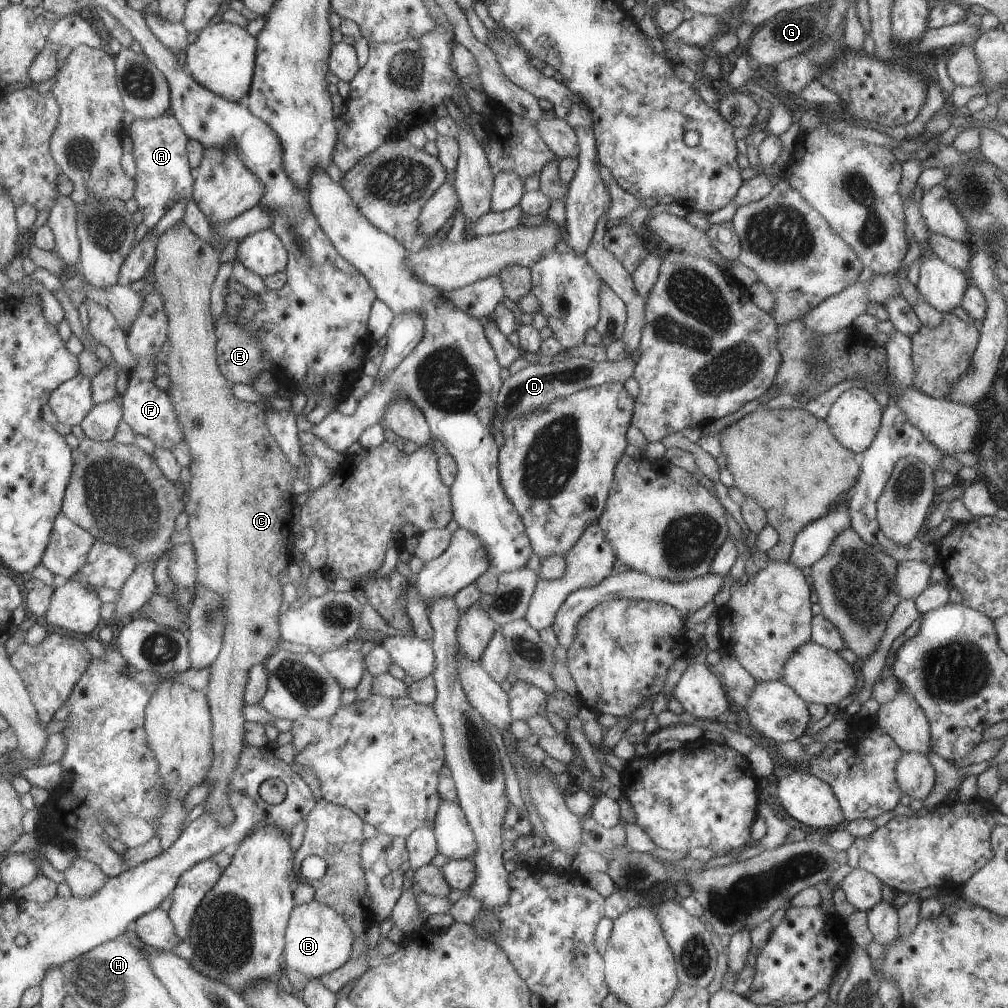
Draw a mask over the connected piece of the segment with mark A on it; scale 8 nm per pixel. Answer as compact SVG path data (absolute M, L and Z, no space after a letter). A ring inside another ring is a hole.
M162 115L155 119L134 119L130 125L128 135L133 140L133 155L137 164L135 174L135 193L133 198L139 204L144 215L143 223L154 229L158 221L166 214L175 202L186 201L187 207L183 221L190 230L207 243L218 243L217 234L211 227L211 222L204 216L200 207L193 199L193 172L188 165L186 144L189 138L180 126L176 117Z

